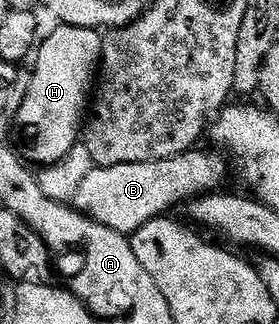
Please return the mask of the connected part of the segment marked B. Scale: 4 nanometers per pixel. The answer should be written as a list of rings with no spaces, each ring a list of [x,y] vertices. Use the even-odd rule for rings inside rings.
[[[201,150],[184,151],[181,155],[154,163],[94,166],[93,171],[83,177],[83,185],[79,185],[71,201],[72,206],[99,225],[115,229],[120,235],[132,236],[133,232],[147,225],[147,221],[160,219],[166,213],[172,212],[169,211],[172,207],[177,207],[180,203],[181,206],[188,204],[191,199],[222,190],[226,160],[212,150]]]

